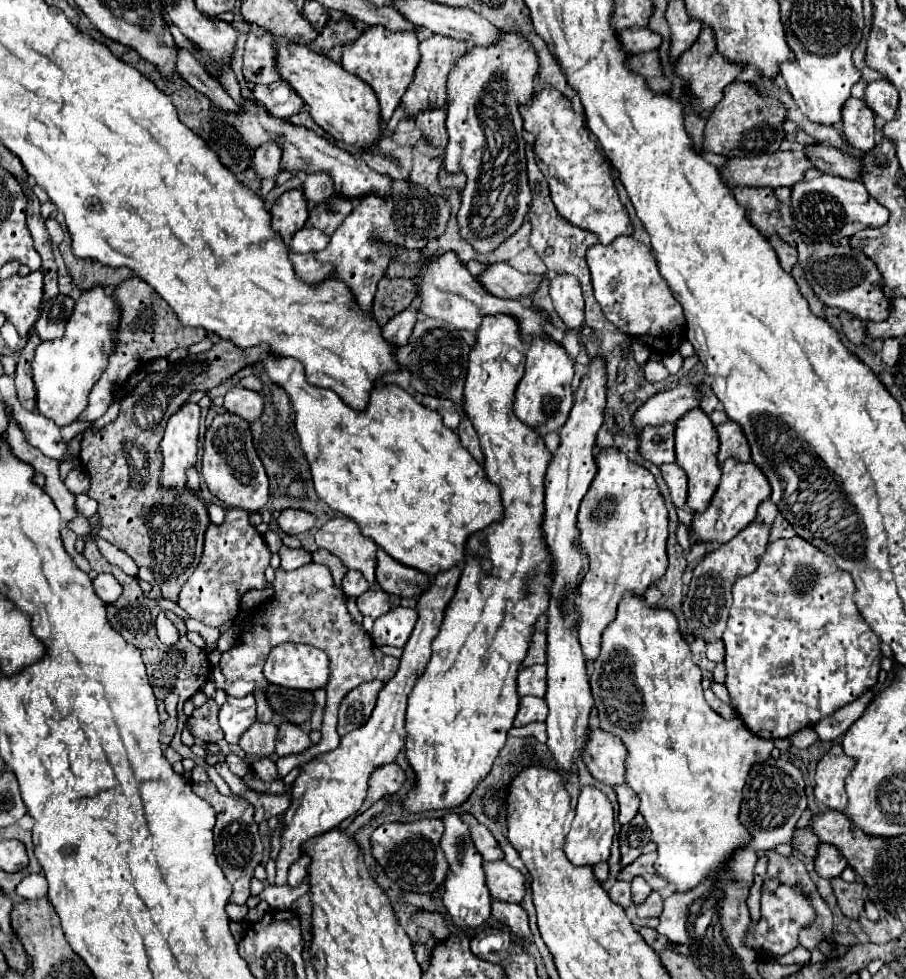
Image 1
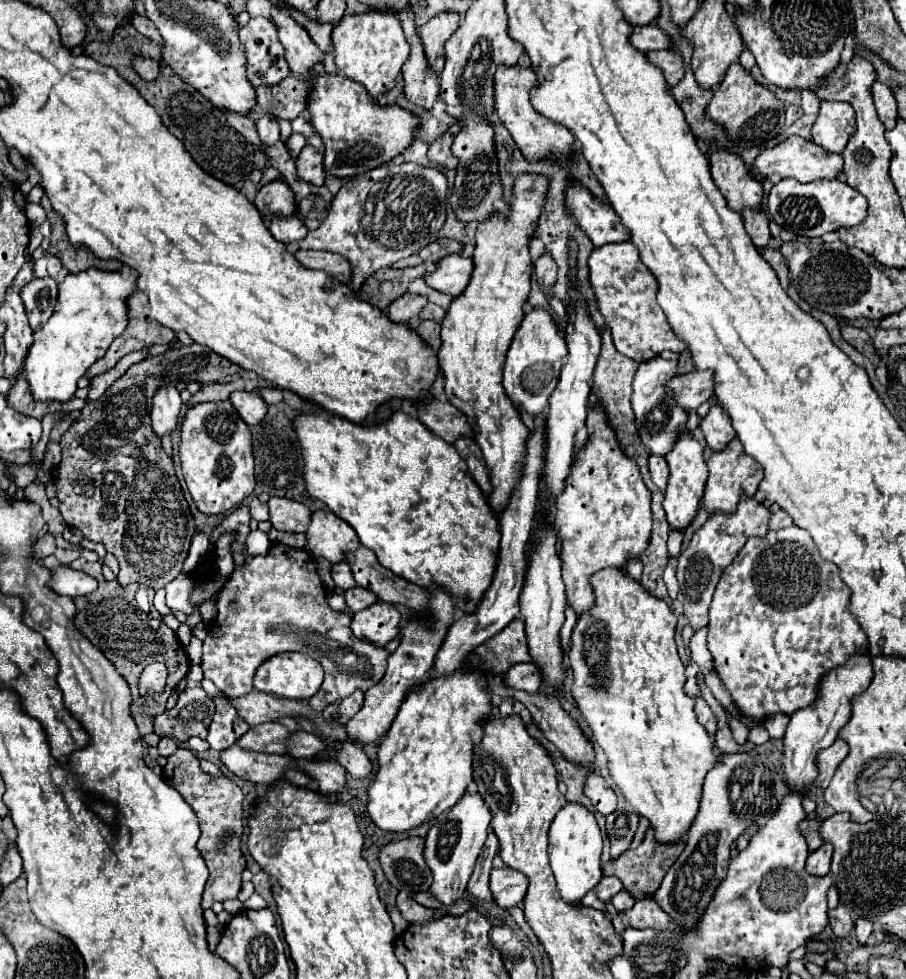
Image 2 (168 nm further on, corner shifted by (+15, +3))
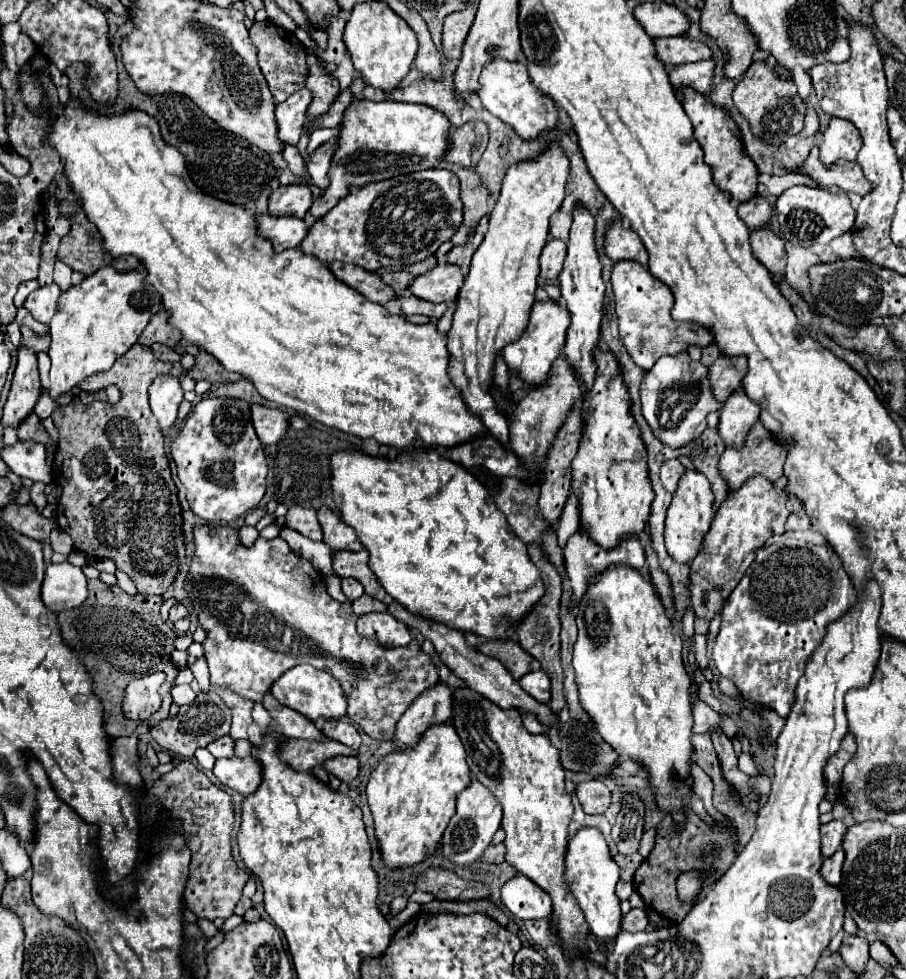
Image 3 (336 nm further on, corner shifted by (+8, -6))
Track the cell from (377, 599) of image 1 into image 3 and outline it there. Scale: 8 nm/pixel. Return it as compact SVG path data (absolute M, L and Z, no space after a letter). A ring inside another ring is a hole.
M362 595L360 599L352 601L352 609L356 615L366 615L372 611L386 611L386 605L378 599L372 599L370 595Z

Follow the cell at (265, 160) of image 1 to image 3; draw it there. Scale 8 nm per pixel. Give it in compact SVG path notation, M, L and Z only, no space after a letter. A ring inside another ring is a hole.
M306 89L296 91L296 95L290 95L284 103L276 107L276 123L278 123L278 137L286 145L296 145L302 127L304 127L304 115L310 103L310 93Z

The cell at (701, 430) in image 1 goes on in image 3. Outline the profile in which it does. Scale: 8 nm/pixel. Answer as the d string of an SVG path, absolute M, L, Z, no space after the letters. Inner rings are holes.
M688 469L680 477L678 489L674 493L674 499L672 499L670 507L668 507L666 529L664 529L666 549L678 563L690 563L696 557L696 551L700 549L700 543L702 543L704 535L708 533L710 523L714 519L712 503L714 503L714 493L710 489L710 481L700 471Z

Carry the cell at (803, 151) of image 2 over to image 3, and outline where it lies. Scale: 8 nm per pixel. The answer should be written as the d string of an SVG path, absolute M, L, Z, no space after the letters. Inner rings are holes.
M814 147L800 167L800 171L810 177L818 187L838 187L846 193L858 193L866 195L870 191L868 179L864 179L864 173L860 167L852 161L836 161L834 165L824 165L818 157L818 147Z

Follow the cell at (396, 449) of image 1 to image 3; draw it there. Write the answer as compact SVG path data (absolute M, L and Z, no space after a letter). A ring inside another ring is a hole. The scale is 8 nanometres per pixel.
M420 447L420 449L412 449L412 451L406 449L406 451L400 451L396 459L372 457L362 451L346 449L346 451L338 451L338 453L330 455L328 463L330 463L332 499L340 511L342 521L358 533L362 545L368 549L370 567L374 571L374 575L378 577L378 581L382 583L382 587L386 589L386 593L392 595L398 603L402 603L408 611L436 619L448 627L460 629L460 631L476 633L486 639L506 639L508 629L504 627L504 623L500 623L500 615L506 615L506 613L512 615L514 617L512 625L516 625L516 621L520 621L520 615L526 615L532 609L532 605L540 599L540 595L544 593L542 583L540 583L540 573L538 573L536 565L528 559L526 545L520 539L516 539L516 535L512 535L512 529L508 527L508 523L504 523L504 515L500 515L500 511L496 511L496 507L492 507L492 497L488 495L486 485L476 475L470 475L462 465L456 465L450 459L444 459L434 447Z

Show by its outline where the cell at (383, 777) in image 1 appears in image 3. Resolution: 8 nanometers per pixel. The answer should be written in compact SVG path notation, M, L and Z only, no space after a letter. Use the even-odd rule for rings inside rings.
M270 693L264 695L262 705L266 707L266 711L270 713L270 717L274 719L274 725L280 727L282 735L286 737L298 737L298 739L310 739L310 741L326 741L328 737L312 723L308 721L304 715L300 715L298 711L292 711L290 707L280 705Z

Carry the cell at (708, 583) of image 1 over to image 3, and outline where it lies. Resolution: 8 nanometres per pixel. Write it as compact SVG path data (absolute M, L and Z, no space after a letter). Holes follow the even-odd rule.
M762 475L748 479L740 489L728 493L702 541L696 559L690 563L690 601L698 619L712 621L722 609L724 599L740 583L744 571L756 557L756 547L772 535L784 533L784 523L790 515L786 501L788 497L784 495L784 489L774 489L774 485Z

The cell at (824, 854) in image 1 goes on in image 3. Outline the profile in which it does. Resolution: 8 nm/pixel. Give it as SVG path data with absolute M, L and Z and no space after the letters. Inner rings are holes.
M838 849L838 851L836 851L836 855L832 855L832 857L824 859L822 869L820 869L820 875L824 877L824 881L826 881L826 883L830 883L830 885L834 885L834 887L840 883L842 861L844 861L844 851L842 851L842 849Z

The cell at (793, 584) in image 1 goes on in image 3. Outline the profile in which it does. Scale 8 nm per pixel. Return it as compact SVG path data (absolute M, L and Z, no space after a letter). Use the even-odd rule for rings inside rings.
M786 531L756 549L756 559L742 581L734 587L722 609L720 633L712 647L712 659L720 675L734 681L740 695L760 707L774 709L780 717L790 715L798 679L804 675L814 649L822 643L826 629L858 603L854 585L840 557L816 531Z

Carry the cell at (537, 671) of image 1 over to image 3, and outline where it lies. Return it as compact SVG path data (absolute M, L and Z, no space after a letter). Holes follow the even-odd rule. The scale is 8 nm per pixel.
M534 671L530 675L524 675L518 683L536 701L540 701L540 703L548 703L550 701L550 677L544 671Z

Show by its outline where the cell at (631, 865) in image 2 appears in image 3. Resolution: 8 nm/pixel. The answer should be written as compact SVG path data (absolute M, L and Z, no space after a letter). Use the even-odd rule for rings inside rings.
M692 809L686 811L688 821L684 825L682 831L676 833L672 817L664 817L658 825L658 833L656 833L656 845L652 849L652 853L642 861L642 865L636 869L634 873L634 889L640 893L640 897L644 899L646 907L660 913L662 917L670 919L672 923L680 923L686 913L692 909L688 903L682 903L678 899L676 893L676 877L682 871L690 871L690 869L708 869L714 867L716 869L716 877L724 875L724 871L734 863L736 859L736 835L732 835L726 827L724 831L714 831L712 827L708 827Z

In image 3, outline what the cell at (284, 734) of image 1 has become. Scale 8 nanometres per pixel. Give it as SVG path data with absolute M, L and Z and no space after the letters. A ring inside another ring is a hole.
M330 757L330 759L326 759L326 761L322 763L322 767L324 767L328 773L336 775L340 781L350 783L352 779L356 779L358 769L360 769L360 763L358 763L356 757Z

